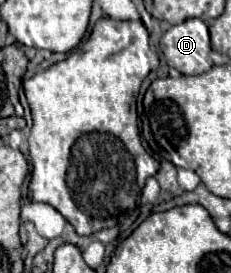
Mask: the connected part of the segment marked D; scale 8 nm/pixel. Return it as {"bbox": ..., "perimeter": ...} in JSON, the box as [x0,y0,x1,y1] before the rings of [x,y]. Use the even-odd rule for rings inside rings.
{"bbox":[160,18,212,74],"perimeter":[[[190,18],[172,26],[160,40],[160,50],[168,66],[180,74],[202,74],[212,68],[210,62],[210,35],[208,26],[200,18]]]}

